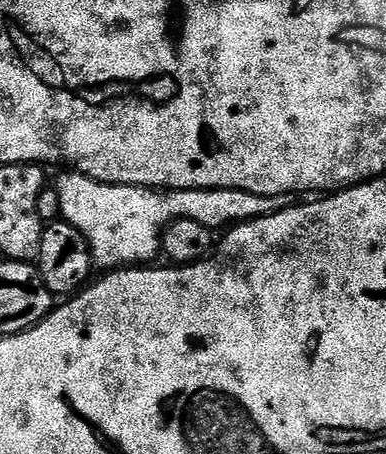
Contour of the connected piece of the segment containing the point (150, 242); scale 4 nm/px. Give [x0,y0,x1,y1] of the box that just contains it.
[57,171,289,271]

